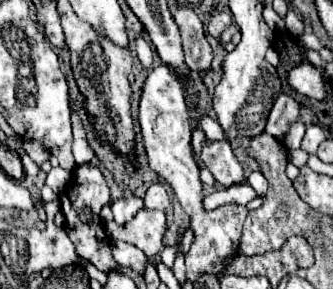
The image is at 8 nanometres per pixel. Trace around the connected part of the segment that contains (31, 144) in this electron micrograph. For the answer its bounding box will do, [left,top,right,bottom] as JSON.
[22,141,50,167]

